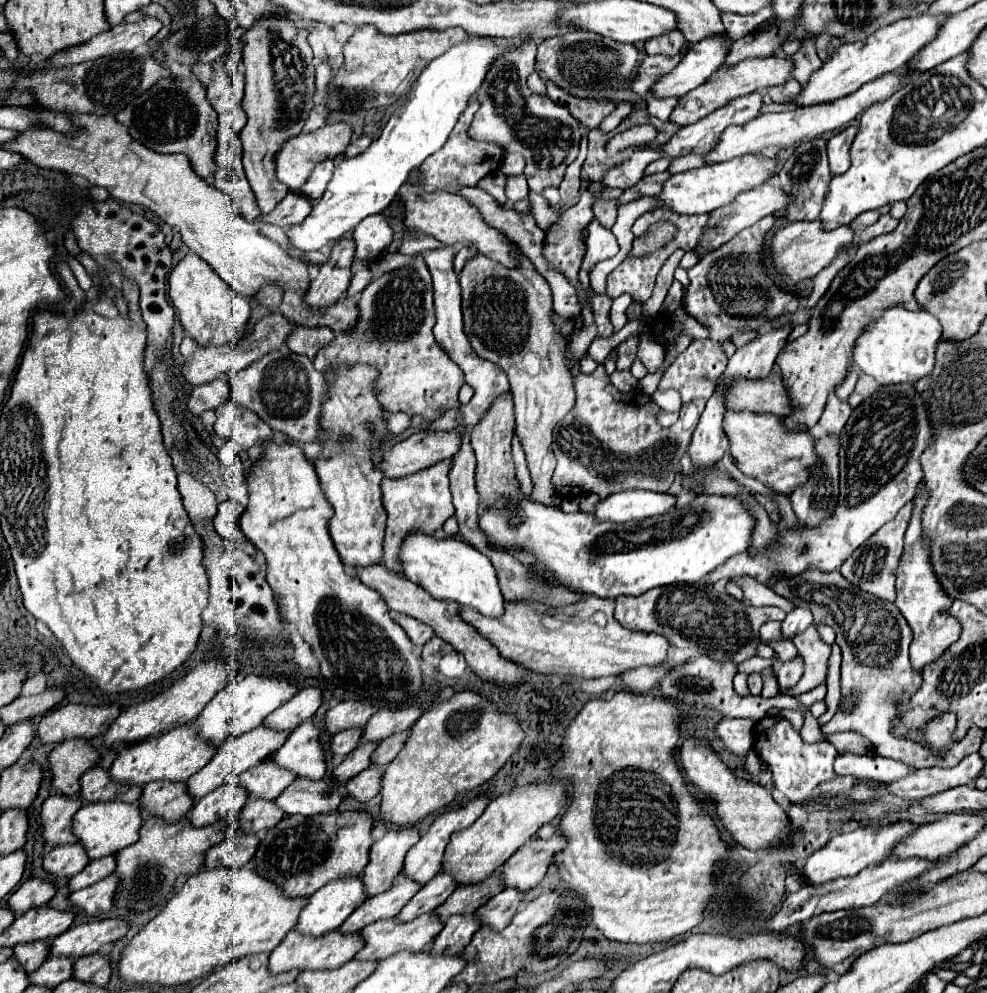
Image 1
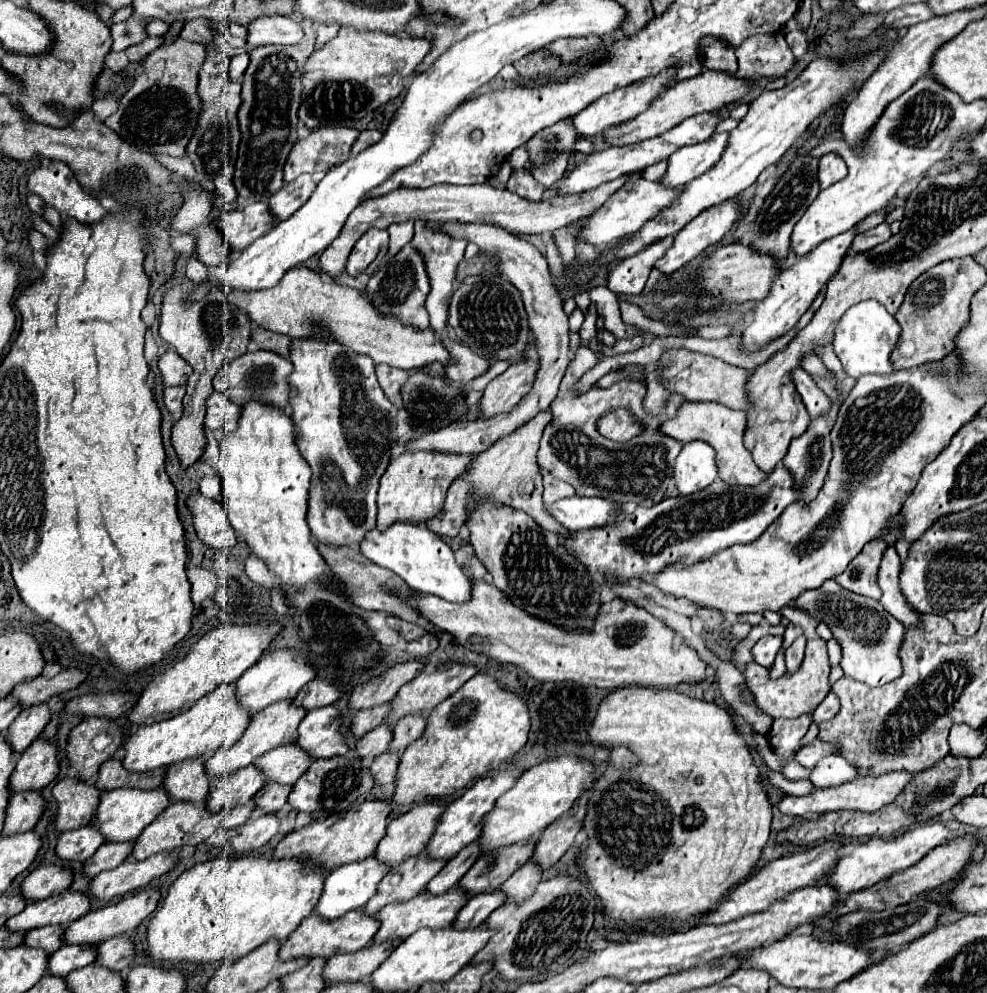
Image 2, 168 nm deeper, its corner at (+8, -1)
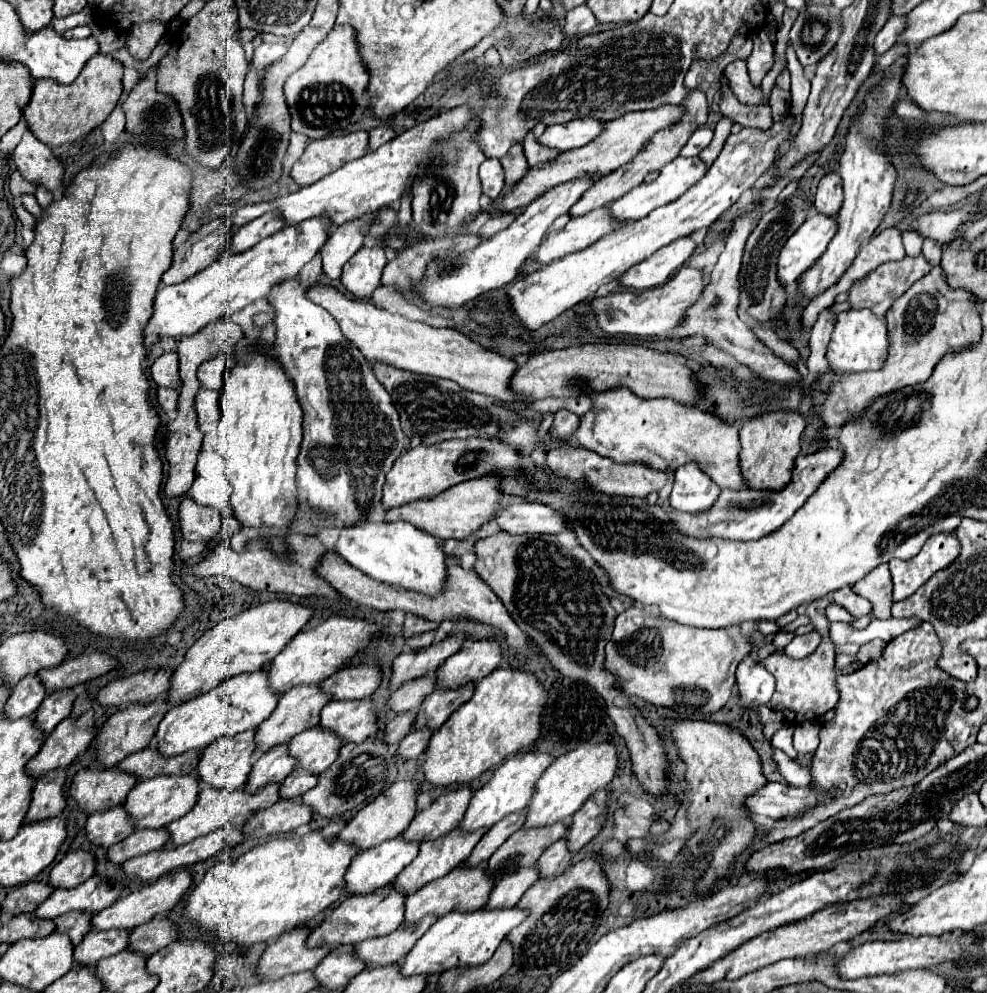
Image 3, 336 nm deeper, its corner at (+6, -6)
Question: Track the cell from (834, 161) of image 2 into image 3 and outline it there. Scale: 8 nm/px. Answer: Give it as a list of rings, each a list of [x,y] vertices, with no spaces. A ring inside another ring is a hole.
[[[827,173],[815,193],[815,211],[827,217],[835,217],[843,205],[843,181],[839,173]]]

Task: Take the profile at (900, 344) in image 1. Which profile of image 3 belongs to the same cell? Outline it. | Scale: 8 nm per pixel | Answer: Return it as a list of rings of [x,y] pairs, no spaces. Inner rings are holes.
[[[851,309],[837,315],[825,357],[833,371],[841,371],[841,373],[873,371],[881,367],[881,363],[885,363],[887,347],[889,347],[889,337],[887,337],[885,321],[873,315],[873,311],[869,309]]]

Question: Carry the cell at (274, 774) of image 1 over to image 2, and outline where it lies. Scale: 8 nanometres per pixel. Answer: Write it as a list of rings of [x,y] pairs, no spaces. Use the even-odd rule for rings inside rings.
[[[277,746],[275,750],[269,750],[267,754],[259,756],[255,760],[255,768],[265,776],[267,782],[279,782],[285,786],[291,786],[299,780],[299,776],[307,770],[311,764],[311,758],[303,754],[297,746]]]

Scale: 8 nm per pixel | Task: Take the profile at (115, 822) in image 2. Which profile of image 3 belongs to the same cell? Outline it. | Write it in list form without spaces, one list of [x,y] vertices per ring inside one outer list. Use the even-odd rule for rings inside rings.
[[[157,775],[151,779],[139,781],[131,789],[131,793],[125,801],[125,809],[133,817],[137,829],[159,829],[159,827],[165,827],[171,821],[183,817],[189,809],[193,809],[193,805],[197,803],[197,795],[199,795],[197,777],[193,777],[193,775]]]

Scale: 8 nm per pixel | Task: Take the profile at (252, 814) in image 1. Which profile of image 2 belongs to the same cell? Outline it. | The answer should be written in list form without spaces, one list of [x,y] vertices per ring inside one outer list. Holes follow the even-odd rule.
[[[265,784],[259,794],[253,796],[255,806],[263,812],[263,814],[275,814],[279,812],[285,802],[287,802],[287,794],[291,792],[291,786],[281,786],[281,784]]]

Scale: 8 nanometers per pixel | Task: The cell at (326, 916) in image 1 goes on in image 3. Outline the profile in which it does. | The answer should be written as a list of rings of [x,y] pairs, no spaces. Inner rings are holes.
[[[403,835],[383,841],[375,847],[371,847],[369,851],[361,851],[353,859],[353,863],[345,875],[345,893],[347,895],[367,895],[367,893],[373,893],[373,891],[385,887],[415,859],[417,853],[419,853],[419,843],[403,839]]]

